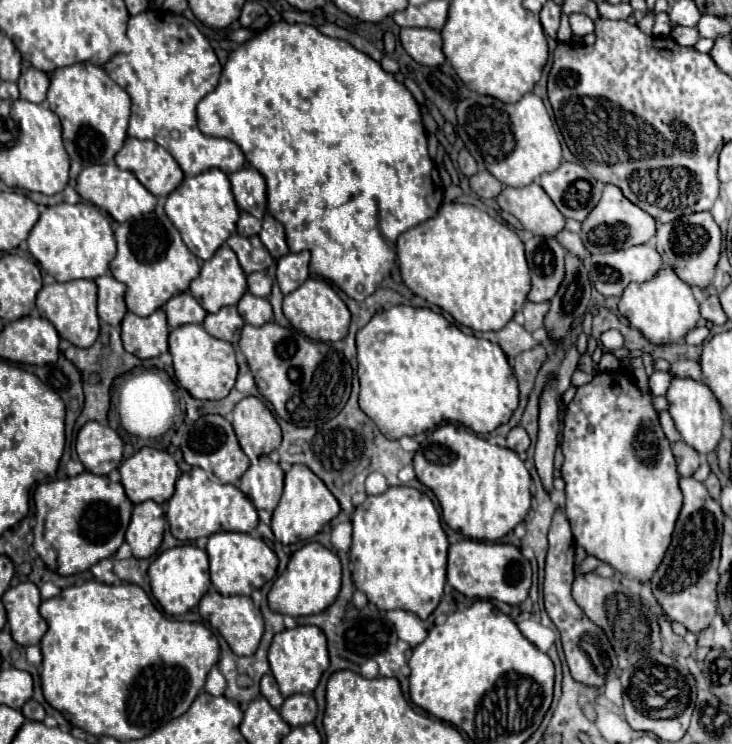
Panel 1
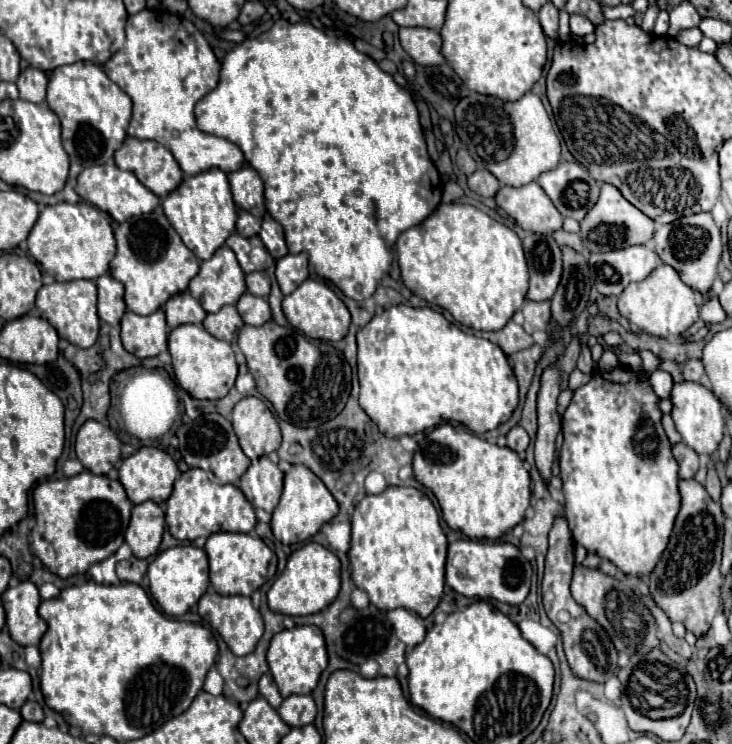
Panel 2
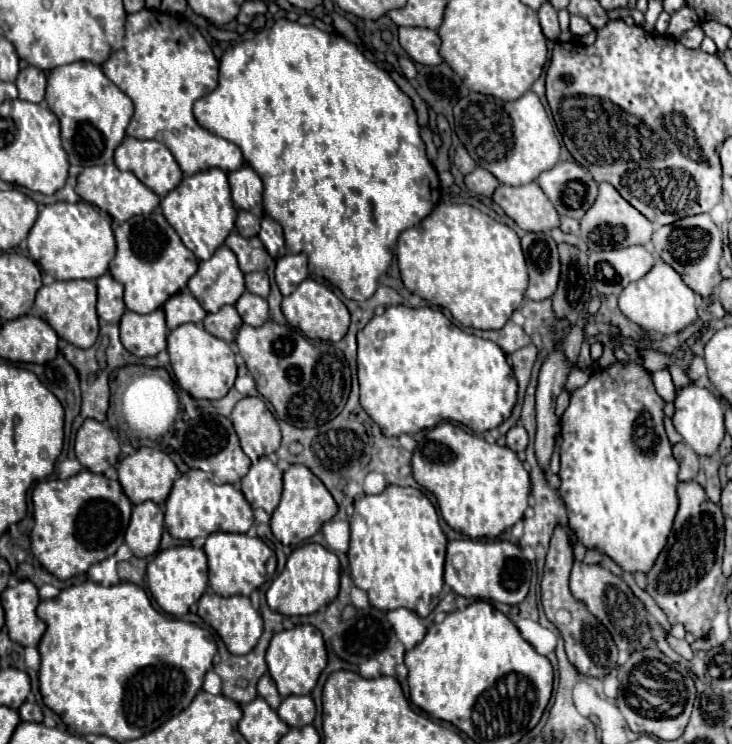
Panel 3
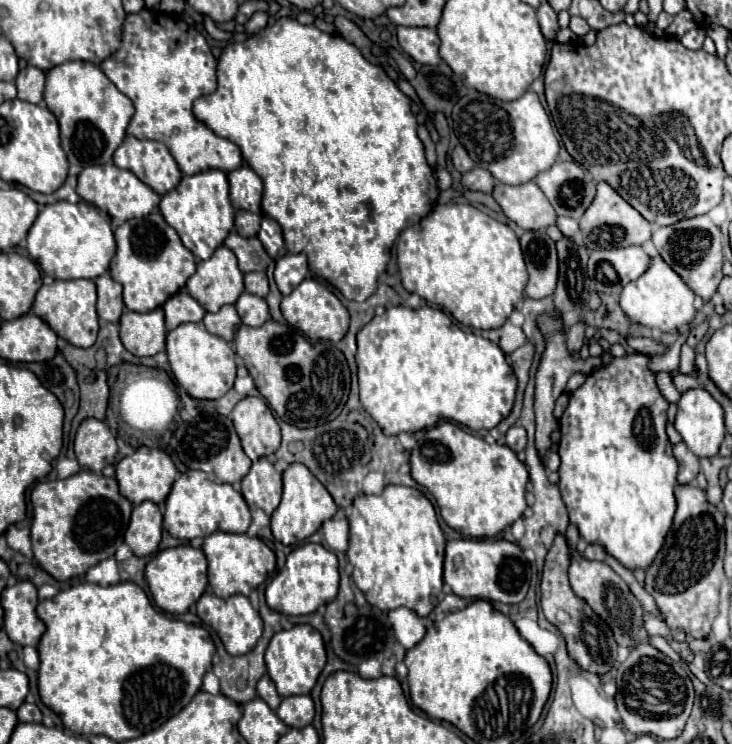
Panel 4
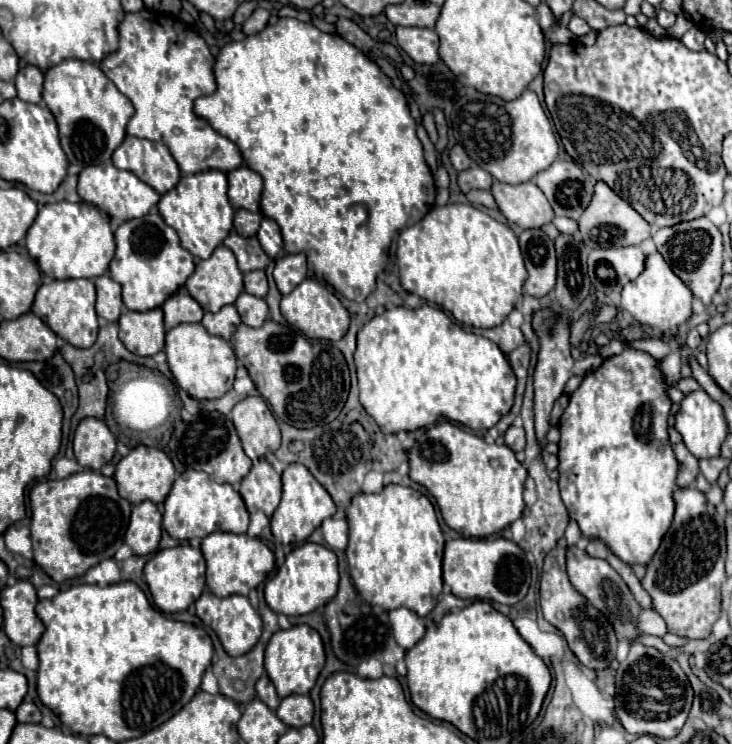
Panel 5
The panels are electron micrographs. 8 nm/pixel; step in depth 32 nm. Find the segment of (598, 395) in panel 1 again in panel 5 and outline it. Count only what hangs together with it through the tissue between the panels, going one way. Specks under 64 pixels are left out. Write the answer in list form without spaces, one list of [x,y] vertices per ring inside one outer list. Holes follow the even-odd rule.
[[[624,348],[624,352],[620,356],[610,356],[606,362],[602,362],[600,368],[596,368],[592,374],[584,376],[580,388],[574,394],[570,394],[570,404],[564,410],[562,418],[560,418],[560,428],[558,428],[560,430],[560,444],[558,444],[560,446],[560,452],[558,452],[560,480],[558,480],[558,484],[560,484],[562,500],[568,508],[570,520],[578,522],[580,532],[582,532],[584,538],[600,540],[600,542],[608,544],[612,554],[616,554],[628,566],[634,566],[634,564],[646,566],[648,560],[652,560],[652,556],[660,548],[662,538],[664,538],[664,534],[668,532],[668,528],[672,524],[672,516],[674,516],[672,492],[674,492],[674,486],[676,486],[678,460],[676,460],[676,456],[672,452],[672,446],[670,446],[670,440],[668,440],[668,412],[670,412],[670,400],[666,396],[666,384],[662,380],[662,372],[656,368],[656,360],[646,352],[640,352],[640,350],[634,350],[634,348]]]

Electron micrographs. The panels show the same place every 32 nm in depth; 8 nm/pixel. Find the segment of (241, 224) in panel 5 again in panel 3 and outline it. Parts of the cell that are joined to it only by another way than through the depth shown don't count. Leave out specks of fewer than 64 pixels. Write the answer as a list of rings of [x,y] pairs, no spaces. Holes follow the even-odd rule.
[[[238,210],[238,218],[236,218],[236,232],[244,238],[252,238],[260,232],[260,218],[256,218],[250,212]]]

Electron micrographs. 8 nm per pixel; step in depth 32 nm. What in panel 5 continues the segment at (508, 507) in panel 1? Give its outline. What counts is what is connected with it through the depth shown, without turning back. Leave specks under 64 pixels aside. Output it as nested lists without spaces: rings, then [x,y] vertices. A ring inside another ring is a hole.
[[[438,422],[410,450],[410,478],[422,484],[440,508],[444,522],[468,538],[498,534],[514,520],[522,518],[526,468],[508,446],[488,444],[484,438],[464,432],[452,422]]]

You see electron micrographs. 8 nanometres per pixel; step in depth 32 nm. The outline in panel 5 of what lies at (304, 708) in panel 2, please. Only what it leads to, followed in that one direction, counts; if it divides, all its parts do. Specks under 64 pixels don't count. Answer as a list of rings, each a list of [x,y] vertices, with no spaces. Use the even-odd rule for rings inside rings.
[[[286,696],[282,698],[276,714],[280,716],[280,720],[284,720],[286,726],[302,728],[302,726],[312,724],[314,704],[310,696]]]

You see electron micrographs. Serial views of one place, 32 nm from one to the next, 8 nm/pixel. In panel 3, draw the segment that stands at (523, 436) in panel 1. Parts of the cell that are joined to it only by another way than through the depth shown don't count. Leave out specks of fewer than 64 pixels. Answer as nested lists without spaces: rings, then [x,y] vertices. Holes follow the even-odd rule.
[[[514,426],[506,434],[506,446],[512,448],[514,452],[524,452],[528,446],[528,434],[522,426]]]

